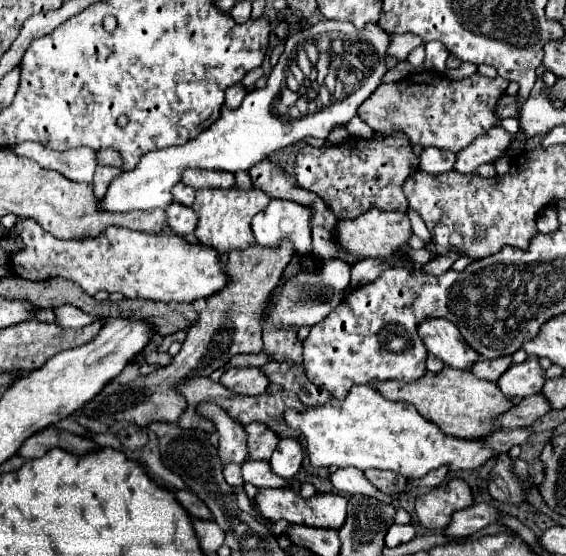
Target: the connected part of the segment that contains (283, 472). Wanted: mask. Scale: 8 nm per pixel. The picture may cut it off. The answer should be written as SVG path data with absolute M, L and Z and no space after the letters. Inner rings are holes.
M292 437L280 439L276 451L270 457L272 471L284 479L292 479L302 467L302 457L304 457L304 449L298 439Z

